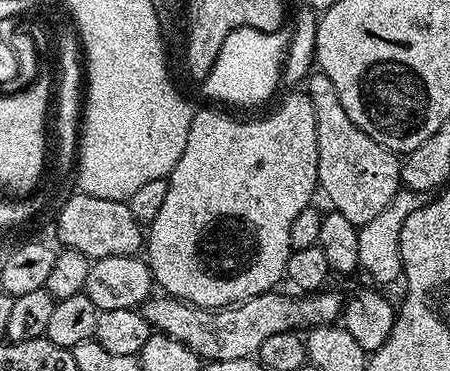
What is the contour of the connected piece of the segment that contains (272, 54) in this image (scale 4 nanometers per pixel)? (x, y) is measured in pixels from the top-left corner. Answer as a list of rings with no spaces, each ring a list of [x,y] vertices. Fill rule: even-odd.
[[[239,28],[226,37],[218,60],[200,89],[210,97],[232,105],[258,105],[268,100],[280,85],[284,58],[290,45],[291,30],[260,32],[252,28]]]

